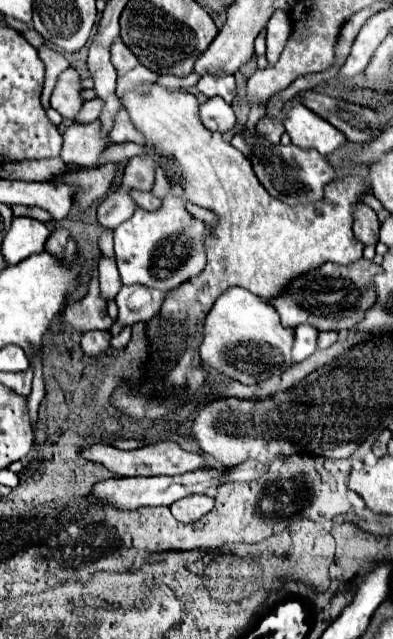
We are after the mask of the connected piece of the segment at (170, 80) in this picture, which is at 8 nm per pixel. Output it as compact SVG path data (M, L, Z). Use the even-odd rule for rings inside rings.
M192 72L187 77L183 78L178 78L174 75L161 75L157 80L157 84L174 91L193 87L199 79L200 76L196 72Z

